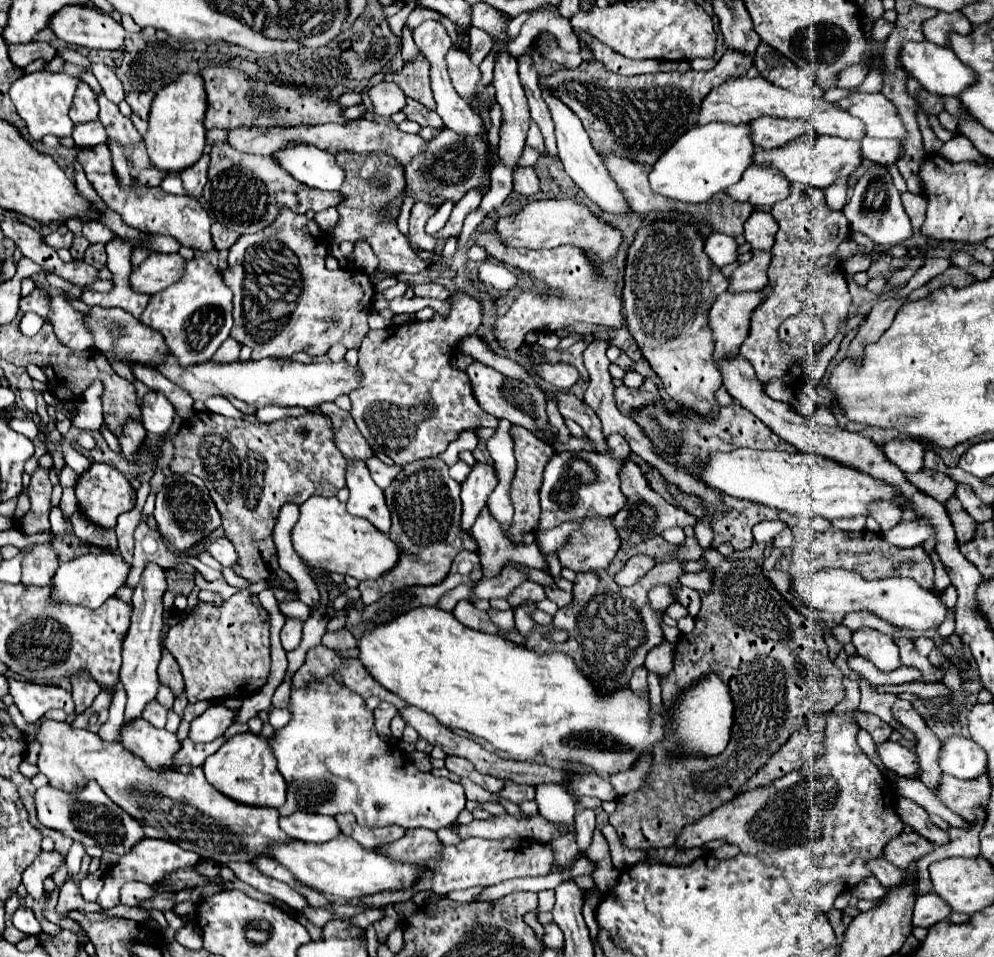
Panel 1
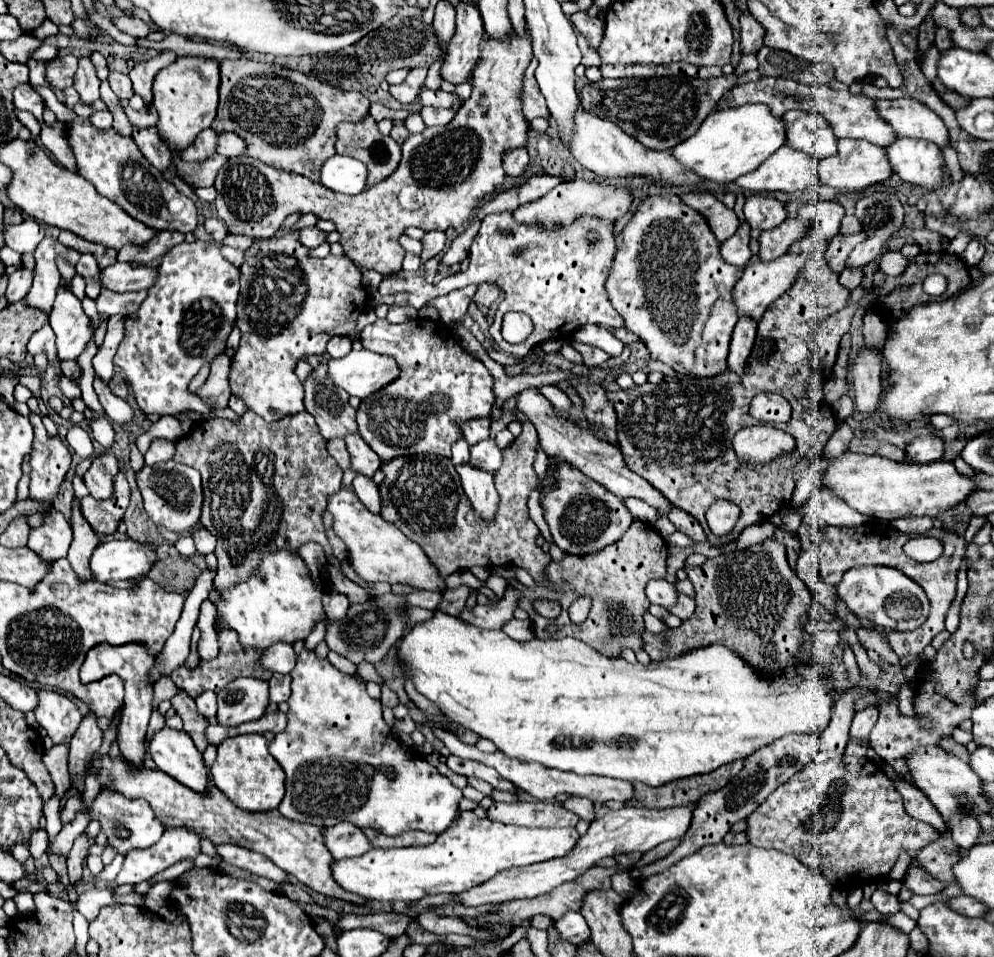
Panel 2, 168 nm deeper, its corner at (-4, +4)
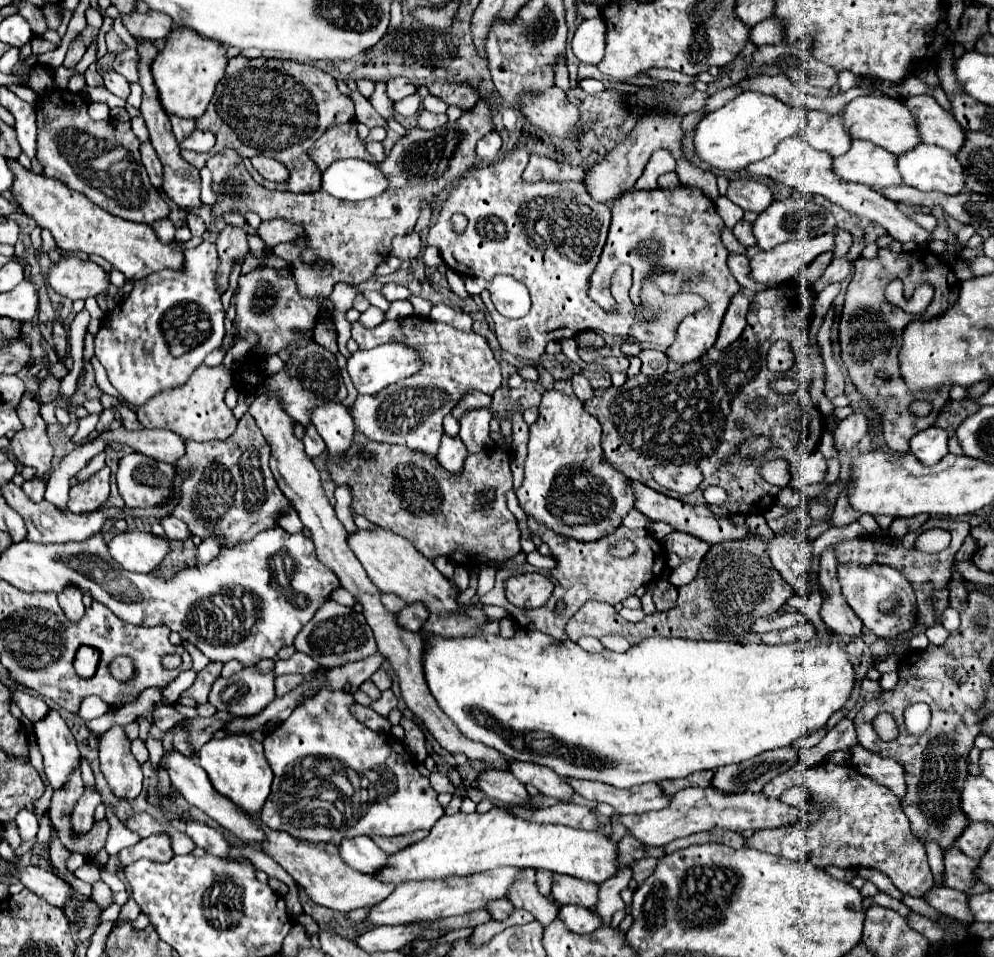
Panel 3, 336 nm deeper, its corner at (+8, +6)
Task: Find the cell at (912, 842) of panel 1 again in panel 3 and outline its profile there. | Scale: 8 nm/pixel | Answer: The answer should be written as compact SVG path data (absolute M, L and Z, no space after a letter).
M950 847L950 851L944 851L944 865L946 865L946 887L968 891L974 887L976 877L974 871L978 869L978 861L966 857L956 847Z

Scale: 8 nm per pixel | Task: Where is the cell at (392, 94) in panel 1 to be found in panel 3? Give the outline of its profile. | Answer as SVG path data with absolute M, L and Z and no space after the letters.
M394 77L394 79L386 81L386 85L388 85L386 95L390 97L390 101L400 101L418 91L418 87L412 81L408 81L406 77Z

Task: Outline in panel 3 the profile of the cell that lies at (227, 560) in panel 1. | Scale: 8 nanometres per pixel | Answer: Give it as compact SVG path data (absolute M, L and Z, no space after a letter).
M164 517L164 519L160 521L160 525L164 527L166 537L172 539L172 541L184 541L184 539L190 537L190 531L188 531L186 523L182 523L182 521L176 519L176 517Z

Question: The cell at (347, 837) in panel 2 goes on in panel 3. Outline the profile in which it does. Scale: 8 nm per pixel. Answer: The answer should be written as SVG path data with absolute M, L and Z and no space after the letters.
M370 837L346 839L342 841L340 851L342 851L342 859L350 867L368 875L376 875L388 865L388 853L384 853Z

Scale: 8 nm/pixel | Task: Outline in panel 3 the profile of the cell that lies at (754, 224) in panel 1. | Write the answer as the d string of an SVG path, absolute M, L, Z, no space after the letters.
M734 179L730 181L726 197L740 205L744 211L760 213L772 203L772 193L766 185L754 181L754 179Z

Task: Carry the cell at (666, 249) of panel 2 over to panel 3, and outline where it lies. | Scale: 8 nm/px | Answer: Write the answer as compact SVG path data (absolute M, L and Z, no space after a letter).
M678 185L674 189L650 189L650 191L628 191L622 193L612 207L612 225L608 231L608 241L602 251L602 259L590 277L590 297L606 311L614 307L614 297L610 293L610 277L620 263L628 263L634 269L634 283L630 289L630 299L640 299L642 279L654 267L670 267L676 273L660 273L654 277L658 289L666 295L678 293L698 293L706 299L706 307L698 315L688 315L678 327L678 339L668 349L668 357L678 363L690 363L702 357L716 341L722 317L734 293L740 291L738 281L728 269L728 249L720 239L724 227L722 217L716 213L714 201L710 201L702 191L690 185Z

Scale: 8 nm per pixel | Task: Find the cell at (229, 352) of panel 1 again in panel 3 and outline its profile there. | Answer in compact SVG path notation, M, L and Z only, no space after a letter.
M200 365L192 377L172 391L160 391L152 399L148 399L142 407L138 407L138 421L146 429L168 429L180 435L184 441L212 441L212 439L228 439L236 429L236 419L232 409L226 407L224 395L232 385L232 373L224 365L208 367Z

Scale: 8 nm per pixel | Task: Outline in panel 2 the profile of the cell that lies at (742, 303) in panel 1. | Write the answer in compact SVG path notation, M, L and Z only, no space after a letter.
M786 253L784 257L778 257L776 261L770 261L770 263L756 261L756 263L748 265L744 269L744 275L738 279L738 283L732 289L732 301L738 309L738 313L744 313L746 317L750 317L754 321L760 321L762 313L768 309L768 305L772 301L776 301L784 291L790 289L790 285L794 283L794 277L798 275L798 271L802 269L804 263L806 263L806 257Z

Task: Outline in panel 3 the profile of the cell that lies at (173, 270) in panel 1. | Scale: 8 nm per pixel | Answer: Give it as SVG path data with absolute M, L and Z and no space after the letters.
M62 257L48 271L48 285L56 293L60 293L60 295L64 295L64 297L68 297L72 301L96 297L100 291L104 291L108 287L108 283L110 283L108 275L96 263L92 263L92 261L80 261L78 257Z

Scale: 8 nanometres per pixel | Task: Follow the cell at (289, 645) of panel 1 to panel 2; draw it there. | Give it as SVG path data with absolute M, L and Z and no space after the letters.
M286 641L274 643L262 657L262 667L276 673L290 673L294 665L296 665L296 651L294 651L294 645Z

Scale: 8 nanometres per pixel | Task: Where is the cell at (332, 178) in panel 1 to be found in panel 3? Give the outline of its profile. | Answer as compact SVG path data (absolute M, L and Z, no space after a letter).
M342 159L322 173L322 189L344 201L364 201L388 189L388 179L376 163Z

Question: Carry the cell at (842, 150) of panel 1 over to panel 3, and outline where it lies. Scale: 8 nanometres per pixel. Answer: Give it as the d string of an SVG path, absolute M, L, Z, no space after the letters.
M854 141L846 155L834 159L834 173L846 181L868 187L902 185L898 155L892 155L870 141Z

